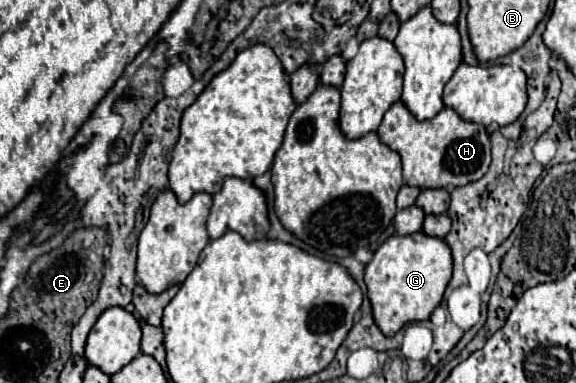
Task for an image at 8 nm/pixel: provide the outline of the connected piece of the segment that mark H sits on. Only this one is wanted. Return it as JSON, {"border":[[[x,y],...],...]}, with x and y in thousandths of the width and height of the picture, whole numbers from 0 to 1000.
{"border":[[[689,264],[668,295],[655,347],[658,347],[658,358],[668,379],[675,379],[682,394],[689,394],[696,405],[703,478],[707,483],[724,483],[731,493],[766,493],[766,488],[783,493],[783,488],[811,483],[818,473],[835,467],[845,452],[849,431],[852,431],[852,363],[849,363],[845,332],[832,326],[832,321],[821,321],[821,316],[800,311],[783,279],[773,279],[769,290],[762,290],[748,311],[727,316],[727,311],[720,311],[720,300],[707,285],[707,274],[700,264]]]}

